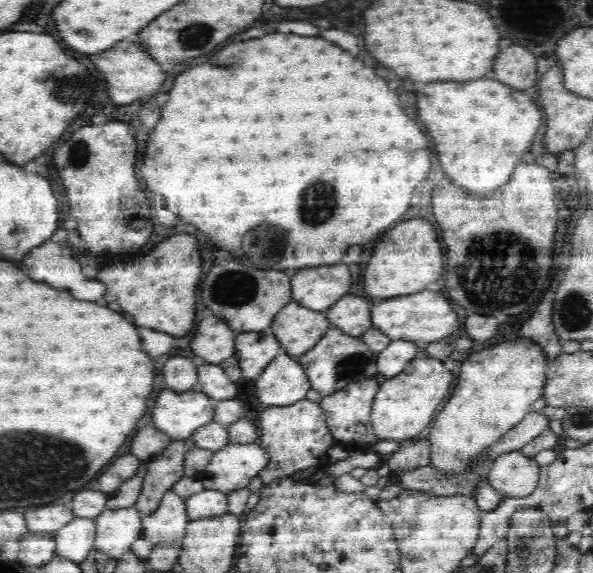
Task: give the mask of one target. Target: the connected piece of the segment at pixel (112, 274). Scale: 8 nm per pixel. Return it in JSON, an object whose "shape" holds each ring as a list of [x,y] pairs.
{"shape":[[[182,233],[162,241],[140,261],[102,269],[98,279],[108,287],[104,295],[106,301],[118,303],[118,307],[130,313],[132,321],[140,327],[150,327],[176,337],[188,335],[196,323],[196,285],[200,285],[202,277],[198,247],[196,237]]]}

